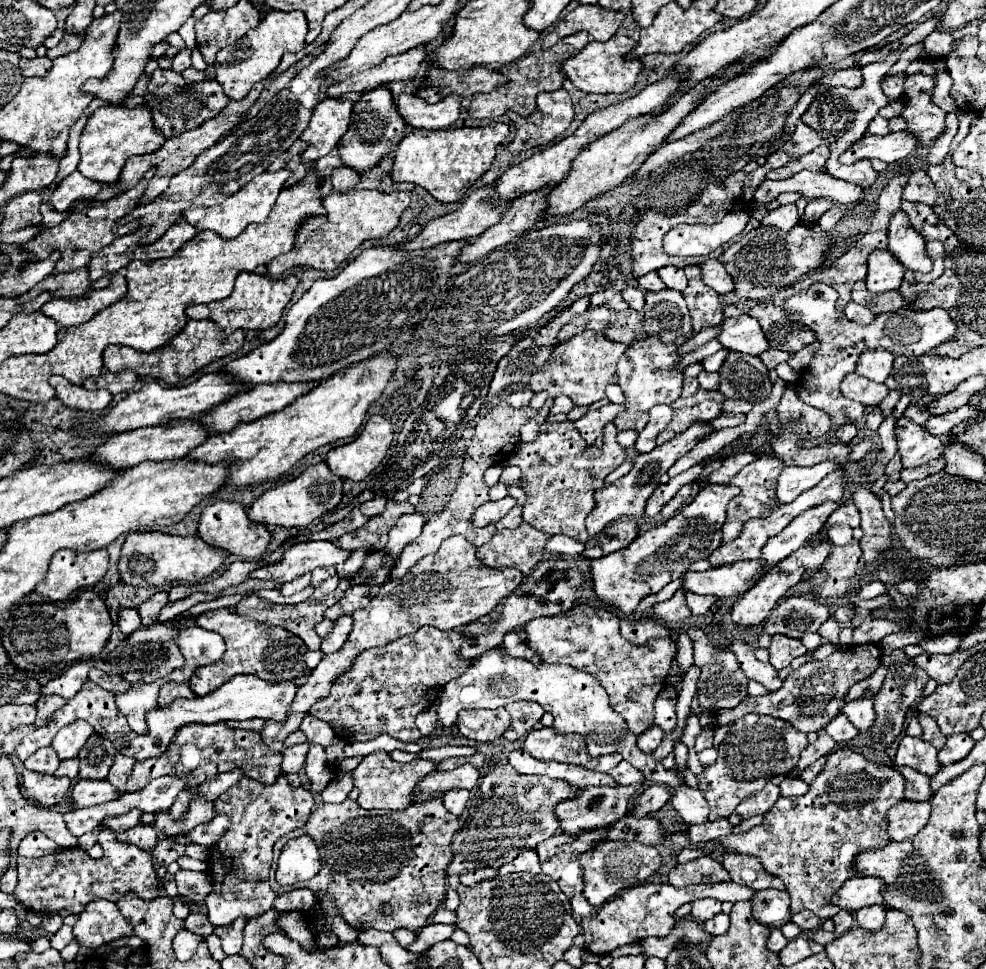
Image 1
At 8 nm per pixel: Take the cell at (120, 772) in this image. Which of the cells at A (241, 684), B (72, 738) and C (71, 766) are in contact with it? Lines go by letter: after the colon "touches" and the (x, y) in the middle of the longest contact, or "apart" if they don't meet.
A: touches (127, 755)
B: apart
C: apart

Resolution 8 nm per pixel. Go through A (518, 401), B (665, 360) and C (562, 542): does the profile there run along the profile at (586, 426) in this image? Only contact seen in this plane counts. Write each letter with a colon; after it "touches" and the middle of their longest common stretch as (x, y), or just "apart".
A: apart
B: touches (619, 412)
C: apart

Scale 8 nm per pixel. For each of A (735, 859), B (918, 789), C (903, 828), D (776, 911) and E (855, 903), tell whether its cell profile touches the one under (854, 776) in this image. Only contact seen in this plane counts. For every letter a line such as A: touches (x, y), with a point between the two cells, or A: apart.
A: touches (763, 866)
B: touches (904, 781)
C: touches (886, 819)
D: touches (790, 900)
E: touches (839, 889)

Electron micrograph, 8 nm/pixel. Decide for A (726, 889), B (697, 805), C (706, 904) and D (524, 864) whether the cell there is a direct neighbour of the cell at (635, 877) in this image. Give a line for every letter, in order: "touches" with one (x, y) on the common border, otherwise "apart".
A: touches (620, 892)
B: apart
C: apart
D: apart

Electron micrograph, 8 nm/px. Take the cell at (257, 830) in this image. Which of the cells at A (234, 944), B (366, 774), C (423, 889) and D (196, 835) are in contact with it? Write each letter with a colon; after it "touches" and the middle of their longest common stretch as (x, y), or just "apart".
A: touches (231, 922)
B: apart
C: touches (272, 853)
D: touches (225, 830)

